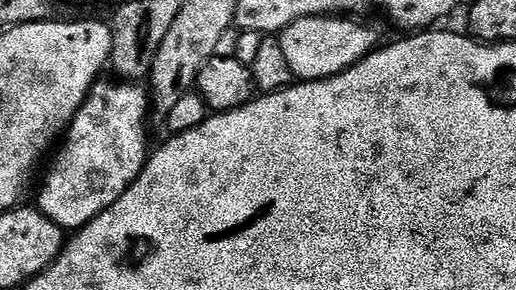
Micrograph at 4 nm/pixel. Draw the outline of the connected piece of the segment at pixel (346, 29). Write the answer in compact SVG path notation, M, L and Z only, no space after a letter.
M325 16L322 18L307 18L290 24L279 35L282 44L282 52L286 52L286 60L290 63L293 75L305 82L317 82L320 78L332 78L343 70L348 70L354 64L358 64L363 58L377 49L376 34L368 26L363 26L363 21L352 16Z

